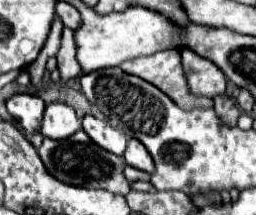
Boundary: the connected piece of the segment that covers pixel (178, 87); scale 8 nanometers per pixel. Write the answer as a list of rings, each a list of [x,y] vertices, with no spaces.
[[[168,49],[159,51],[147,58],[127,60],[121,64],[127,74],[139,76],[151,84],[155,84],[161,92],[165,92],[181,110],[195,110],[195,108],[213,108],[211,98],[193,96],[187,90],[185,72],[181,66],[181,55],[178,50]]]

